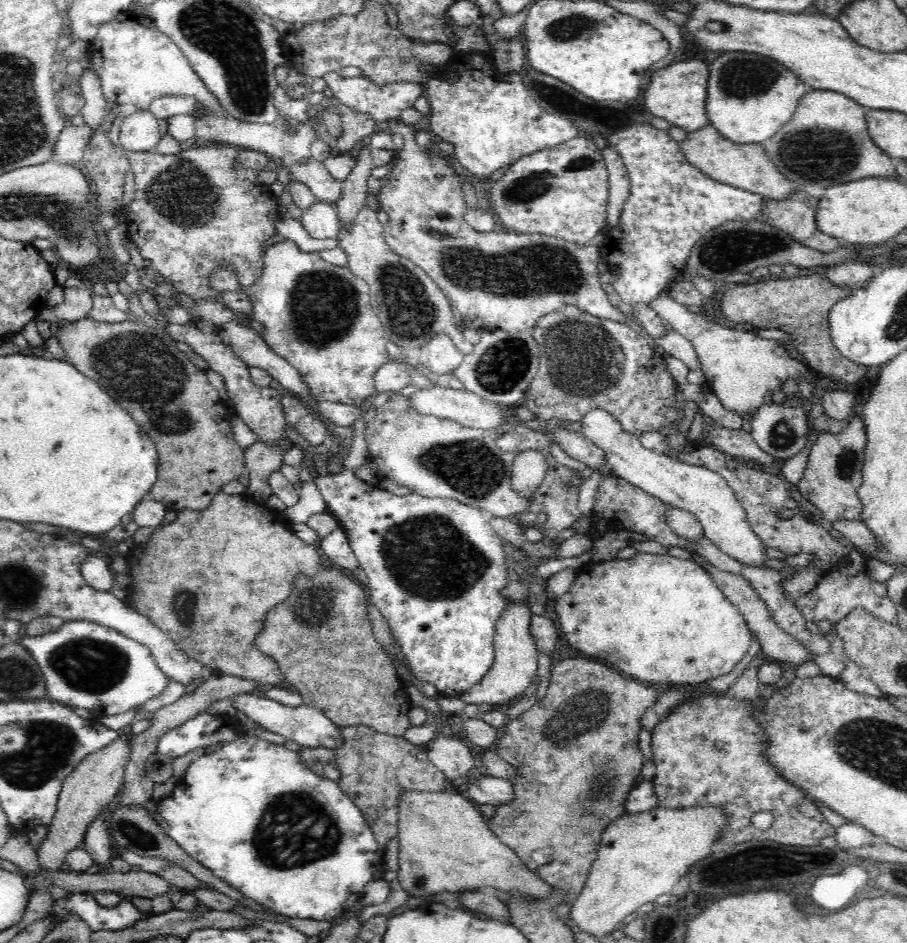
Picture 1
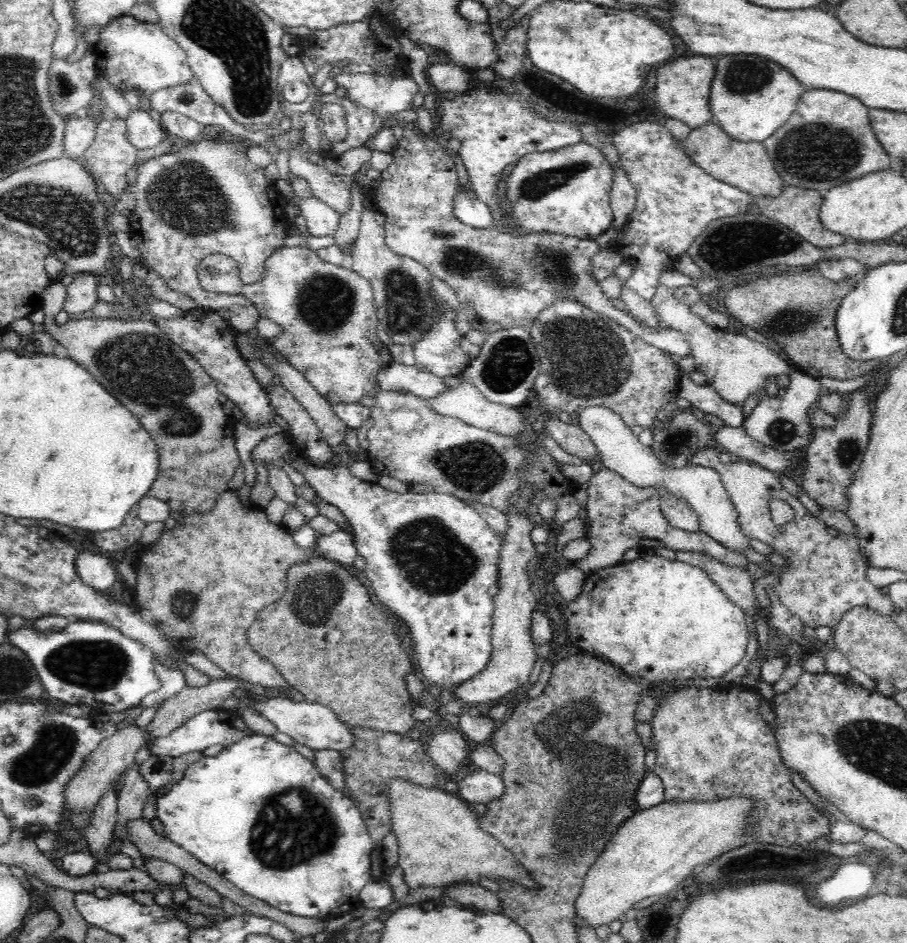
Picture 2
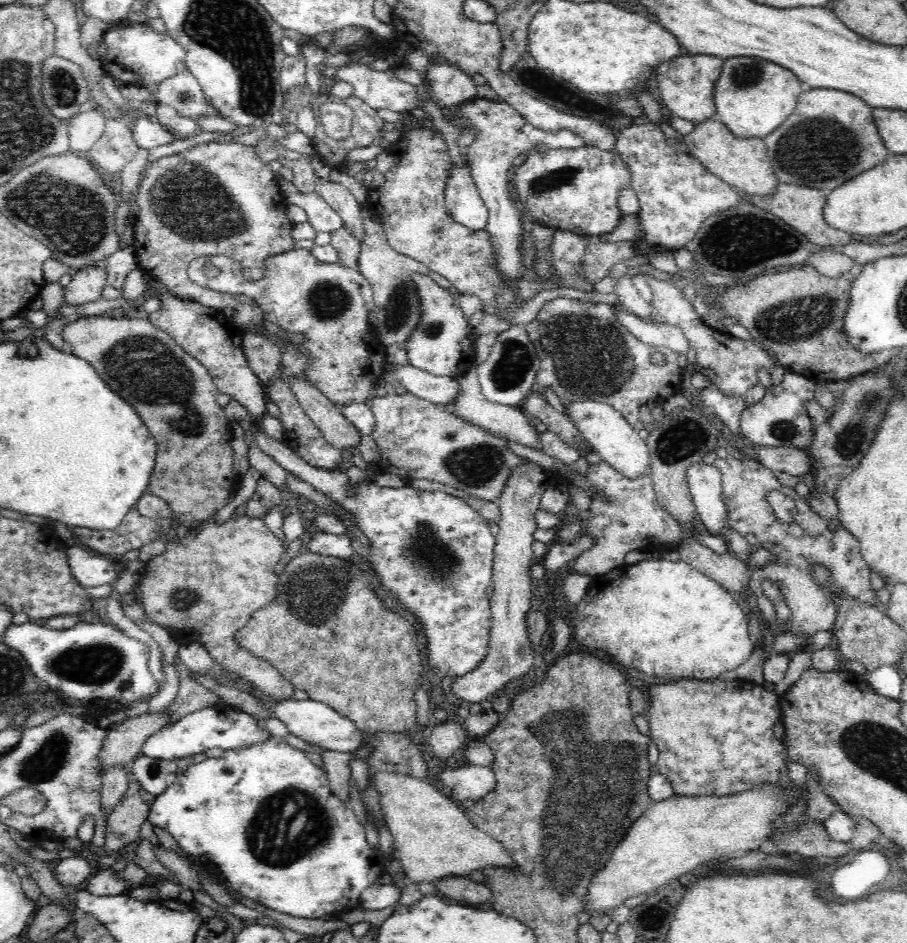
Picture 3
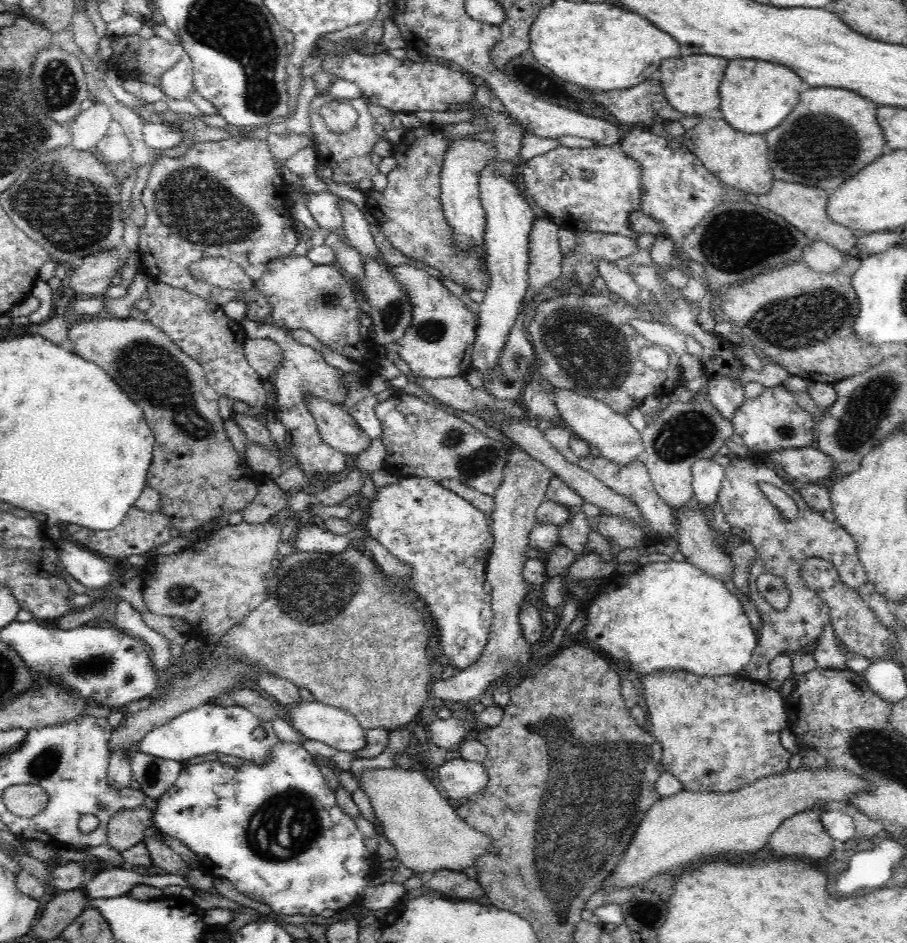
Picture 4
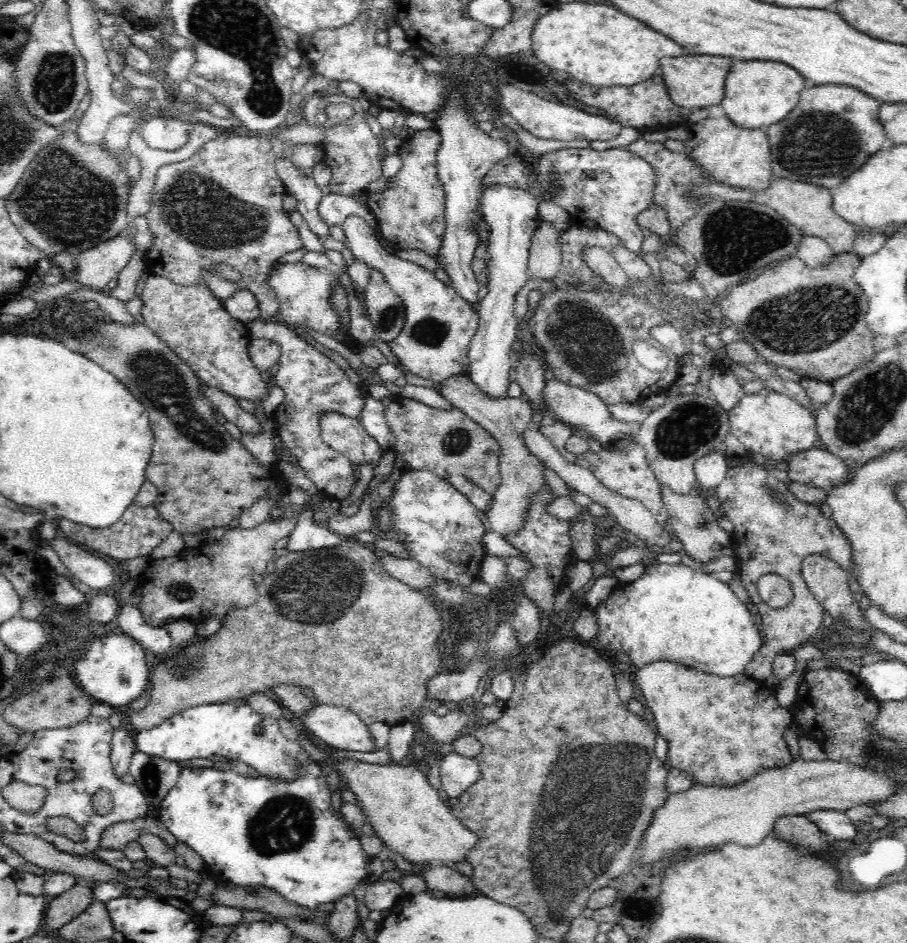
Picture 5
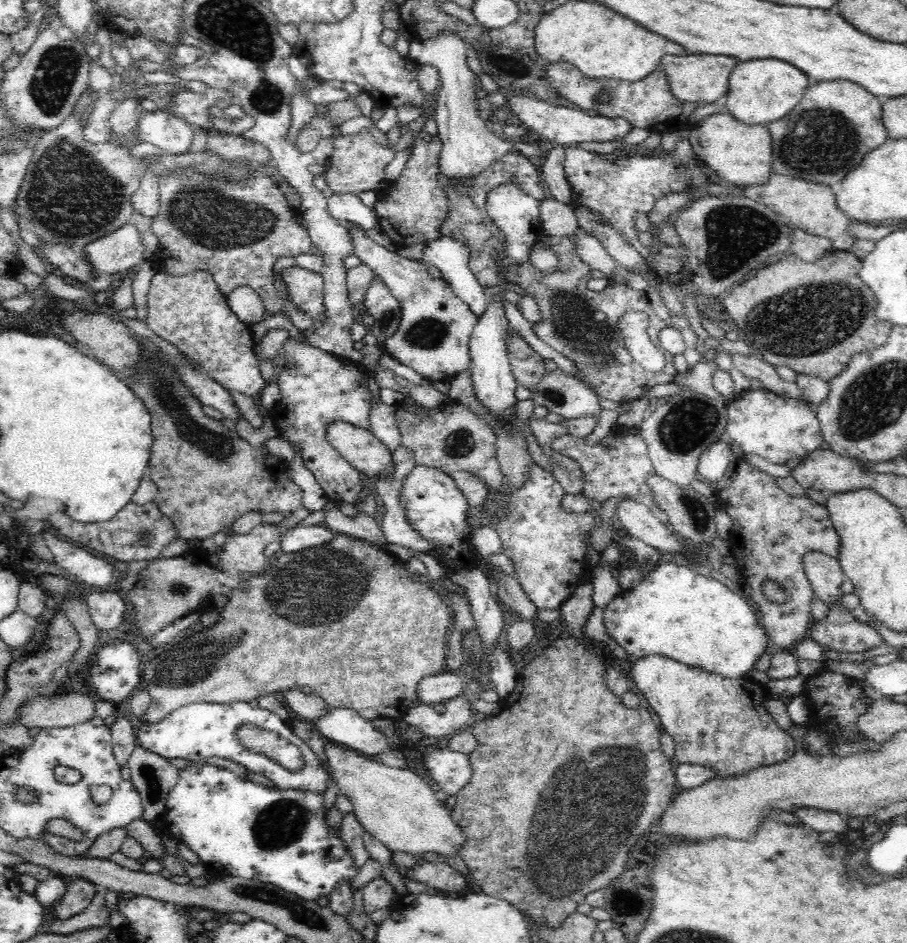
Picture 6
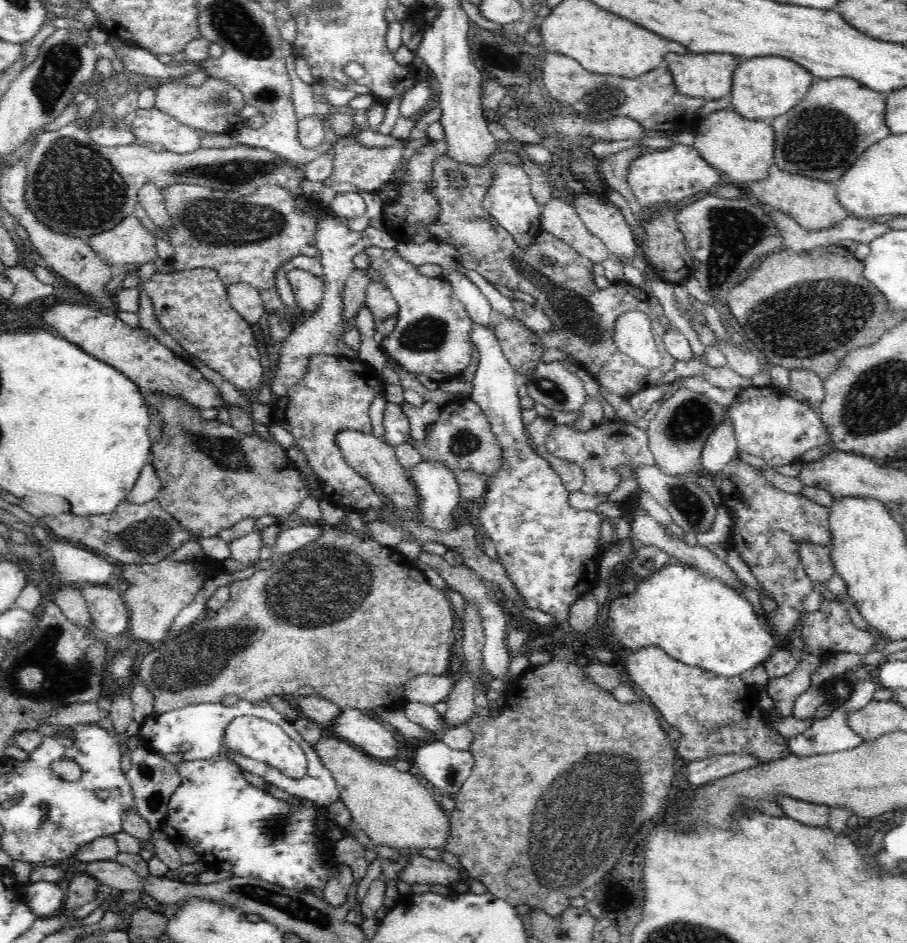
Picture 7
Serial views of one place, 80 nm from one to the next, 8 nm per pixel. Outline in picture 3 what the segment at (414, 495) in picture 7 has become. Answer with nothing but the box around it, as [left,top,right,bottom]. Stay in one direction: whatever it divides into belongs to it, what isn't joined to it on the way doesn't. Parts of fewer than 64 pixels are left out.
[289,377,361,450]

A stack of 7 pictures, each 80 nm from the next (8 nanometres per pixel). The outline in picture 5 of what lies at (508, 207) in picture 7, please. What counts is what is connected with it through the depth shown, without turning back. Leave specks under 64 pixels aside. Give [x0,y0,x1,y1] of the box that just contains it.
[468,185,540,398]

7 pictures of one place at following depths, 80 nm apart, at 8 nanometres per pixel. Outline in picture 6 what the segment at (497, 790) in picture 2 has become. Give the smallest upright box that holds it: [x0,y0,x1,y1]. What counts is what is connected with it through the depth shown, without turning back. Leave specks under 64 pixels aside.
[423,749,472,796]

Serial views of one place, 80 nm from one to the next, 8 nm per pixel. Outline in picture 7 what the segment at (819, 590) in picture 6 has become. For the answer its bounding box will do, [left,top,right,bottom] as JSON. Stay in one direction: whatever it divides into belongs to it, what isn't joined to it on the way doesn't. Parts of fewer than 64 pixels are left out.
[796,543,836,586]

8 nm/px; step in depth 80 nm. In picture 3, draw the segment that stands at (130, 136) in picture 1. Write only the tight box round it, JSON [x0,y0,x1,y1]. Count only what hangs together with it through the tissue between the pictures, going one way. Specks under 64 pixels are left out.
[131,113,177,149]

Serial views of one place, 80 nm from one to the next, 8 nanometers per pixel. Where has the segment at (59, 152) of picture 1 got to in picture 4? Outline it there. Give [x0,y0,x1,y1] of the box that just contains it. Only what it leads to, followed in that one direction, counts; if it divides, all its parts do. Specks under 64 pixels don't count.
[68,101,112,150]

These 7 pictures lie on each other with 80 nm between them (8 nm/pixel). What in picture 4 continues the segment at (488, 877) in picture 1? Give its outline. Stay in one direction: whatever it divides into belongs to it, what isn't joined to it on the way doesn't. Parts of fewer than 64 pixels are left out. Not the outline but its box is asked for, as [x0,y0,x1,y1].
[358,768,493,878]

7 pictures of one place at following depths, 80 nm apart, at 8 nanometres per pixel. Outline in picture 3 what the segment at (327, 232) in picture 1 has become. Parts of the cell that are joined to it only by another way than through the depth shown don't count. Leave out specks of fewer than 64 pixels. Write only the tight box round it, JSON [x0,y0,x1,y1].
[279,173,343,233]

